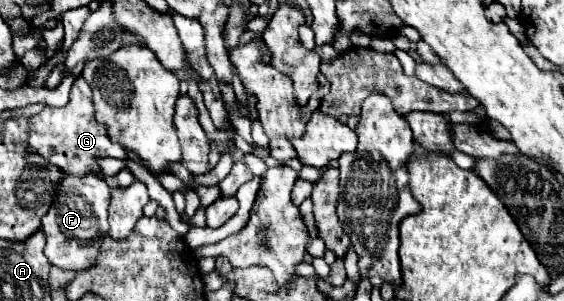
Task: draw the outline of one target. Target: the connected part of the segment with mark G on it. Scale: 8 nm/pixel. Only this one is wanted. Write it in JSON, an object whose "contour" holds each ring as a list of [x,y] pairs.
{"contour":[[[78,77],[74,81],[68,105],[58,108],[46,106],[42,112],[32,117],[30,149],[46,155],[54,165],[58,165],[60,169],[64,169],[68,175],[74,175],[74,177],[84,177],[84,175],[102,177],[102,169],[98,161],[106,157],[116,157],[120,161],[128,159],[126,151],[120,149],[118,143],[110,141],[108,127],[96,121],[92,91],[90,91],[90,85],[84,81],[84,77]]]}

